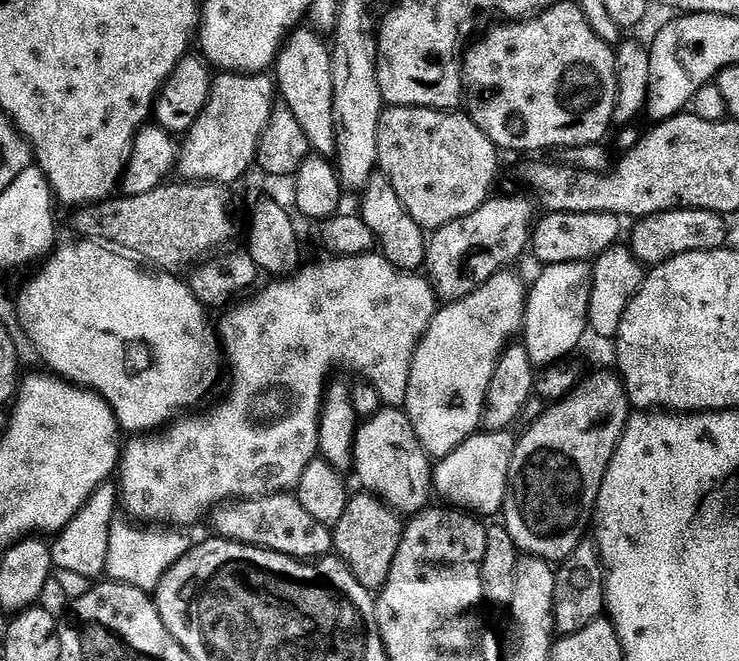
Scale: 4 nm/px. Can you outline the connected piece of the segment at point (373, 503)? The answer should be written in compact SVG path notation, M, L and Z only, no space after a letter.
M355 493L332 528L332 542L341 549L362 580L383 581L401 536L401 519L370 494Z

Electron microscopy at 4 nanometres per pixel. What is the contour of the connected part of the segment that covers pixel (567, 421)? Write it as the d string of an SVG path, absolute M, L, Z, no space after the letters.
M600 374L583 391L544 407L548 408L542 409L520 433L515 433L502 515L506 526L510 526L510 534L514 534L517 544L529 557L559 562L577 551L585 531L584 523L593 519L600 486L620 436L628 425L630 405L619 376Z

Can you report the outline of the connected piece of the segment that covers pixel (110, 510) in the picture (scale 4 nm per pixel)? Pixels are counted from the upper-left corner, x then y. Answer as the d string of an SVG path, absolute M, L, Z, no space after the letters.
M115 475L99 479L99 481L95 483L95 487L93 487L91 491L89 491L89 494L83 499L83 503L79 504L75 512L72 512L72 515L70 515L68 520L62 525L60 531L56 533L56 551L59 559L63 561L67 567L76 569L85 574L96 574L106 568L110 547L110 534L118 521L116 502L118 506L118 497L120 495L120 482Z

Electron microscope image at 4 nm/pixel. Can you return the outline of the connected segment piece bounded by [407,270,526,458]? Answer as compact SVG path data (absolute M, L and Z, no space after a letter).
M501 270L496 275L484 281L482 284L476 284L472 288L466 288L457 291L455 295L444 301L444 307L436 313L436 319L428 327L428 332L425 333L420 345L416 348L416 354L412 357L412 367L409 374L409 384L407 392L408 409L410 410L410 418L414 418L414 430L418 430L418 438L420 444L423 446L425 453L429 457L441 458L447 456L455 446L460 444L465 437L469 435L473 430L479 429L480 423L483 422L487 416L490 416L490 409L488 403L490 402L490 382L492 376L494 376L496 365L494 361L497 359L498 353L503 351L503 348L507 345L507 342L512 338L512 334L516 333L518 328L523 326L526 316L526 288L524 288L521 282L516 278L512 270Z

